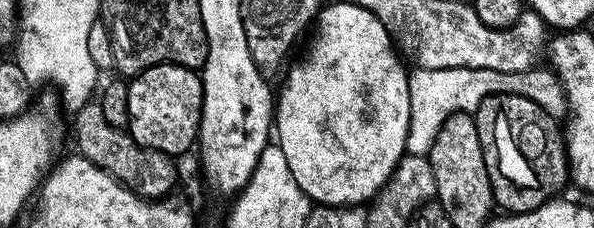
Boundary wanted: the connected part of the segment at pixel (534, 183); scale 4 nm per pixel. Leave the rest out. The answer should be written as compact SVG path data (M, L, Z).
M498 93L498 105L494 105L494 149L490 149L490 161L494 161L494 169L498 169L498 173L514 173L514 177L518 177L518 185L530 185L534 193L526 193L526 197L542 197L546 202L557 196L557 192L569 182L565 136L559 122L538 103L524 96Z

